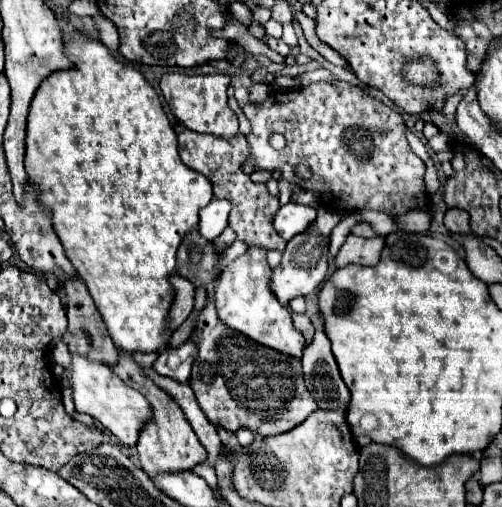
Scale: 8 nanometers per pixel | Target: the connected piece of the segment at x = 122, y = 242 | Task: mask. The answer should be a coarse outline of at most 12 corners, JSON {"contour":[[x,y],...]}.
{"contour":[[102,41],[28,111],[26,173],[128,353],[212,183]]}

